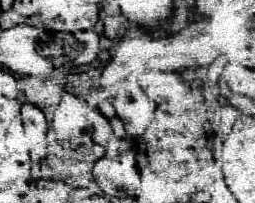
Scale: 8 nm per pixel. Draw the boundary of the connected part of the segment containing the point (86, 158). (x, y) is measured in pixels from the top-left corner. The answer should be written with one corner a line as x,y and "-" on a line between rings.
83,139
73,149
61,149
57,142
49,145
49,153
41,159
41,175
43,177
57,177
63,183
75,187
87,187
93,173
93,163
101,159
105,151
95,145
91,139

